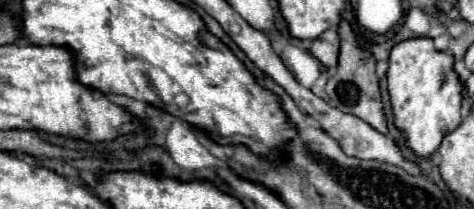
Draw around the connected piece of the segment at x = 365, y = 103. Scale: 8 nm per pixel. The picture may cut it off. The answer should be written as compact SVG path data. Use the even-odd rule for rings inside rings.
M344 18L338 26L338 36L340 36L340 56L338 56L336 74L330 76L324 90L326 90L332 106L336 106L342 112L348 112L348 114L354 114L354 116L362 118L372 128L386 134L388 128L386 128L386 118L384 118L384 110L382 110L378 80L376 80L376 72L374 72L376 70L376 60L374 60L372 54L360 50L360 46L356 44L356 36L354 36L350 24Z

